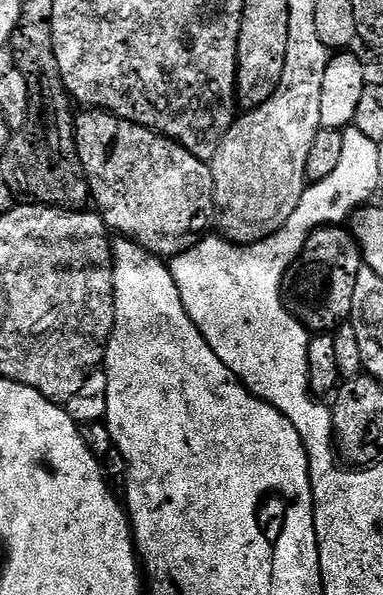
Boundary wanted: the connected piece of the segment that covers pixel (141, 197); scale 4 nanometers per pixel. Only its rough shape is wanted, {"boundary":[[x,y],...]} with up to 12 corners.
{"boundary":[[75,118],[92,205],[172,260],[210,233],[213,172],[156,130]]}

